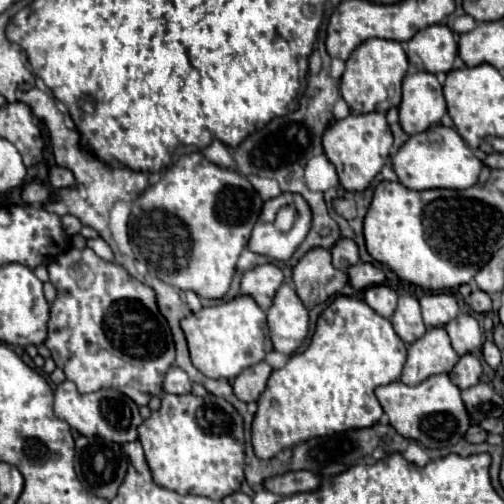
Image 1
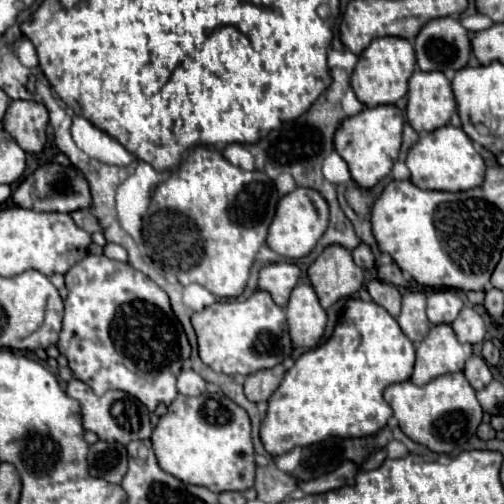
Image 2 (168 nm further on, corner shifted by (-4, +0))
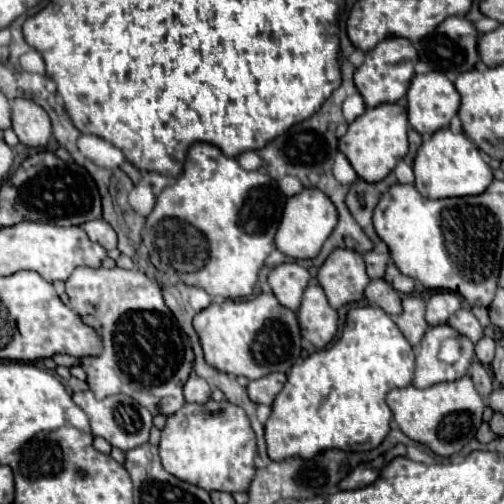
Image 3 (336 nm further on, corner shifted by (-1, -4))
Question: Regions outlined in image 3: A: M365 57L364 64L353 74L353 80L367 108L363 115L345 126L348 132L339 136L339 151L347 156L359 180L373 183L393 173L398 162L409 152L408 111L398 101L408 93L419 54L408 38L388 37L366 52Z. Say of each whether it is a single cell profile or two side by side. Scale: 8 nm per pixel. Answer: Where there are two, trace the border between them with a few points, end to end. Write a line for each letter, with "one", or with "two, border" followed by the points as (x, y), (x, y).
A: two, border (397, 103), (385, 102), (367, 107)

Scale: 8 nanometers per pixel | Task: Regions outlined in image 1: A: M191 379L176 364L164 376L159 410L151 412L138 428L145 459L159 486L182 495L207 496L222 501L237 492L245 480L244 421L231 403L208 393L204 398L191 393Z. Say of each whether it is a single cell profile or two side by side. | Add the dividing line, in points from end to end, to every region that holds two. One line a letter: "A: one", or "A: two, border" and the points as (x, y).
A: two, border (163, 393), (177, 394), (190, 393)

